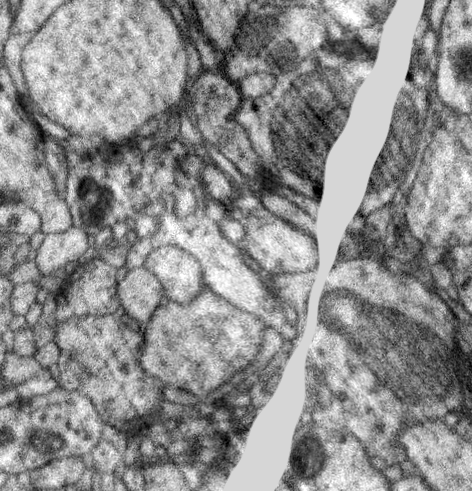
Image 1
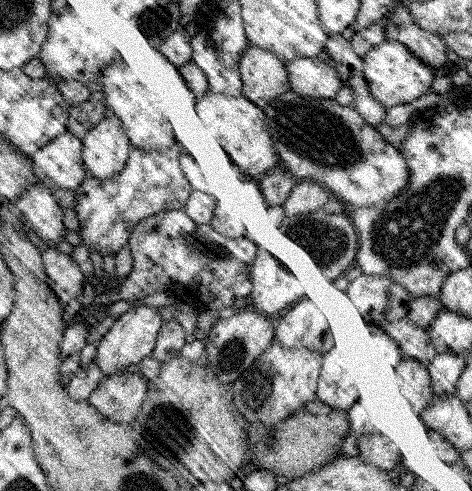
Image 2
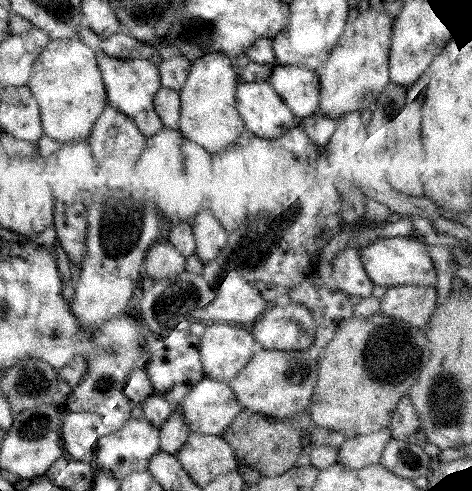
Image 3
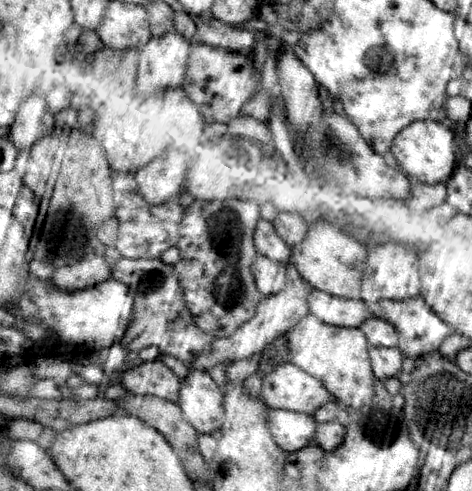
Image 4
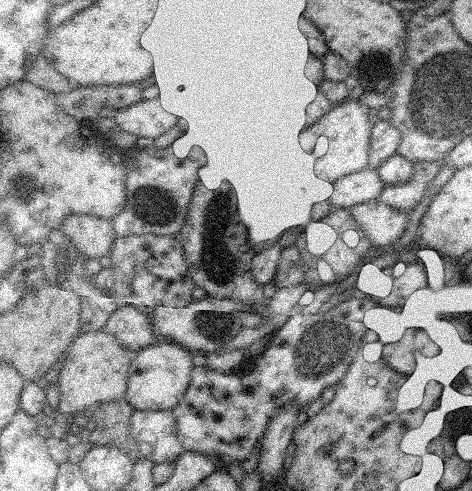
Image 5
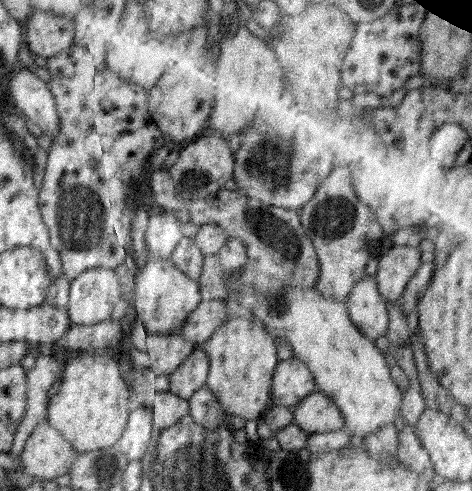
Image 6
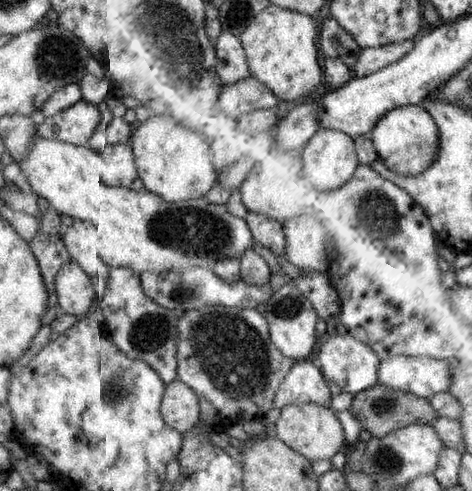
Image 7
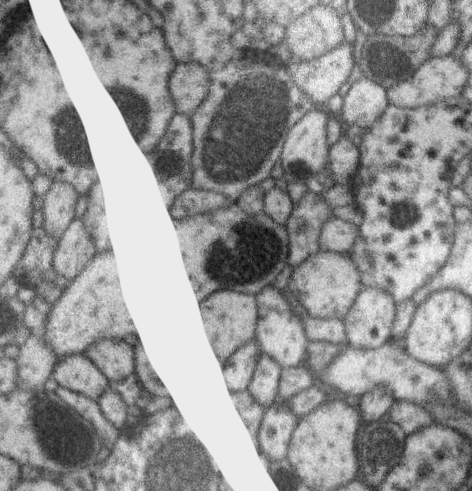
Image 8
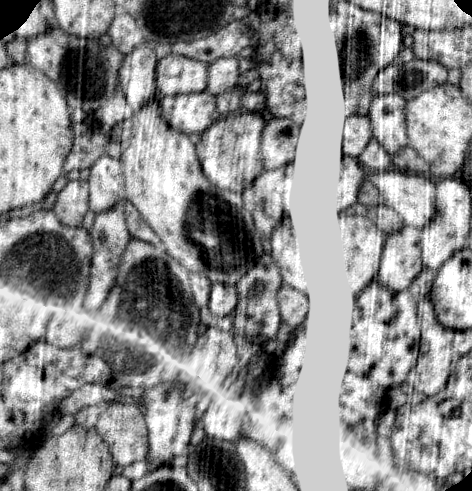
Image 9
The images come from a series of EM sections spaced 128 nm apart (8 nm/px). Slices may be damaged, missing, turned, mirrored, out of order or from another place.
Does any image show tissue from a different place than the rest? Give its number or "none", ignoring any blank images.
1

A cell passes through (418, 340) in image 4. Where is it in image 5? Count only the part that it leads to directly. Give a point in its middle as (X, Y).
(404, 195)

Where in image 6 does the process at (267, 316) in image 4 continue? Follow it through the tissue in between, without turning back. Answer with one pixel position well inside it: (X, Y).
(210, 315)

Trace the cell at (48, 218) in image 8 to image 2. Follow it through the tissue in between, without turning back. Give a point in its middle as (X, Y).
(63, 276)

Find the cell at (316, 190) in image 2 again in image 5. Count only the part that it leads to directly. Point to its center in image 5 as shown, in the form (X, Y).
(286, 301)

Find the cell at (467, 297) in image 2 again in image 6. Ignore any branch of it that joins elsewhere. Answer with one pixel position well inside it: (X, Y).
(46, 35)

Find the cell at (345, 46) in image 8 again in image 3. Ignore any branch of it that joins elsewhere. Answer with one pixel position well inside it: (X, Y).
(289, 328)

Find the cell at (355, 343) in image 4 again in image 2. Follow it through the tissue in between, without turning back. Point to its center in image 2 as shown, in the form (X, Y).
(133, 94)

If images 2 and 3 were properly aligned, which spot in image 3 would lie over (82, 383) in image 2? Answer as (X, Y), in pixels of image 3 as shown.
(435, 264)

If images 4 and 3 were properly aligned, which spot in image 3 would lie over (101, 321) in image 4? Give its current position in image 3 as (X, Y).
(412, 263)

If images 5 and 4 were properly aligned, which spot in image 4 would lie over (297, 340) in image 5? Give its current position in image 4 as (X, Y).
(304, 148)

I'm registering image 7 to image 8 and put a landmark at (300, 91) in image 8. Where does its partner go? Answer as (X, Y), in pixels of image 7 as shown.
(289, 386)

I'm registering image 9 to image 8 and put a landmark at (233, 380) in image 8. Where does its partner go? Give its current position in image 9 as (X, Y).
(285, 116)

